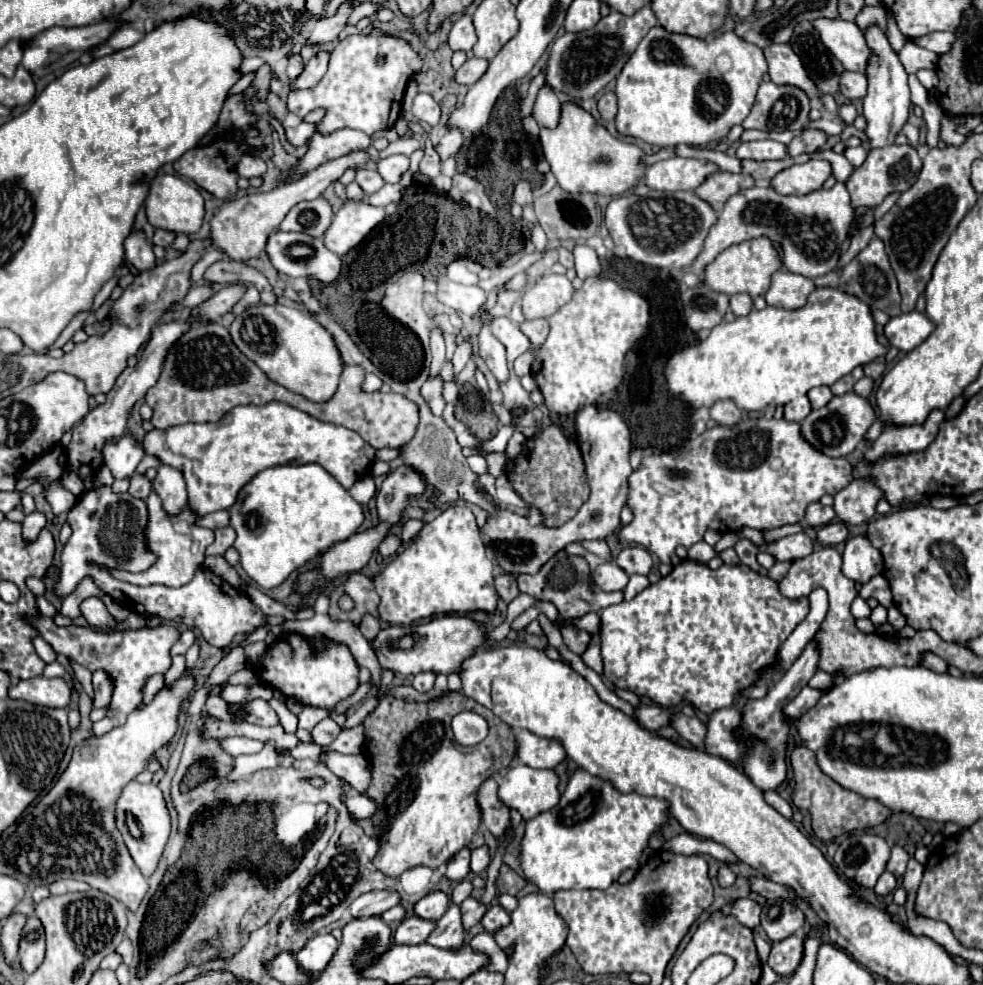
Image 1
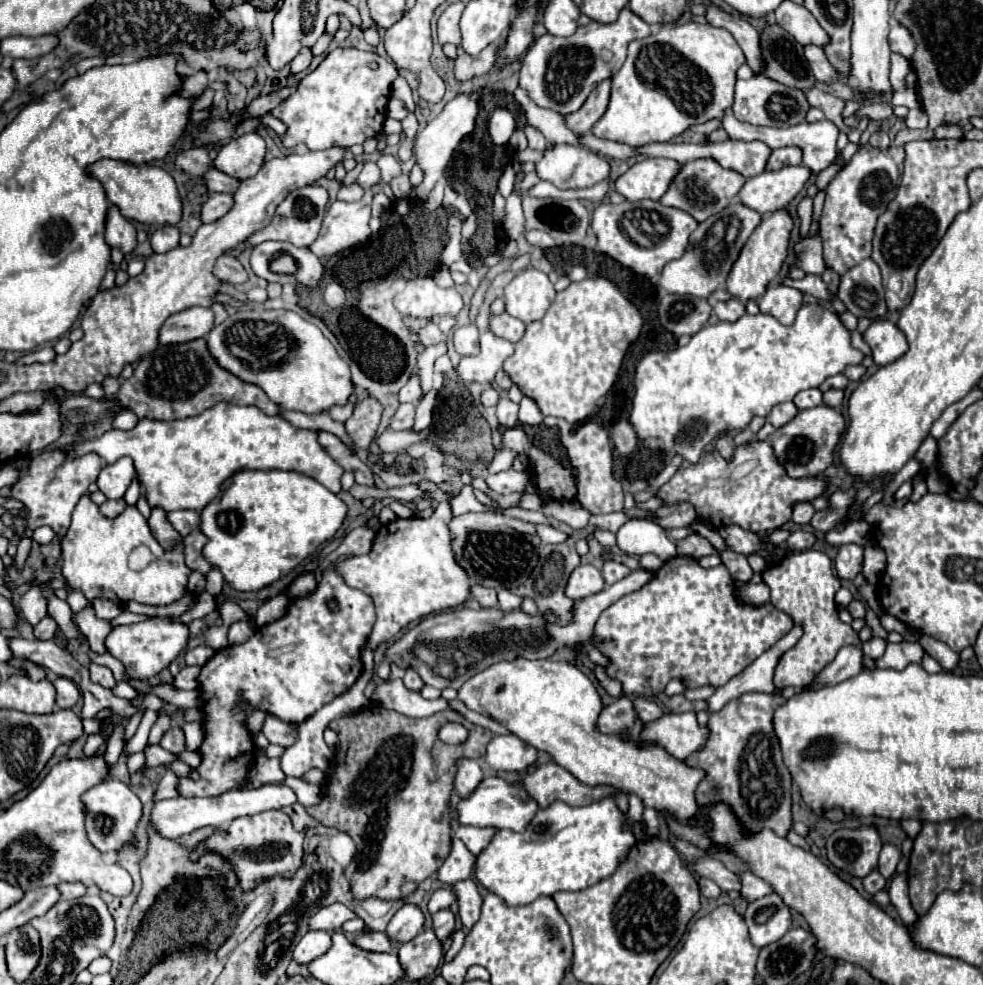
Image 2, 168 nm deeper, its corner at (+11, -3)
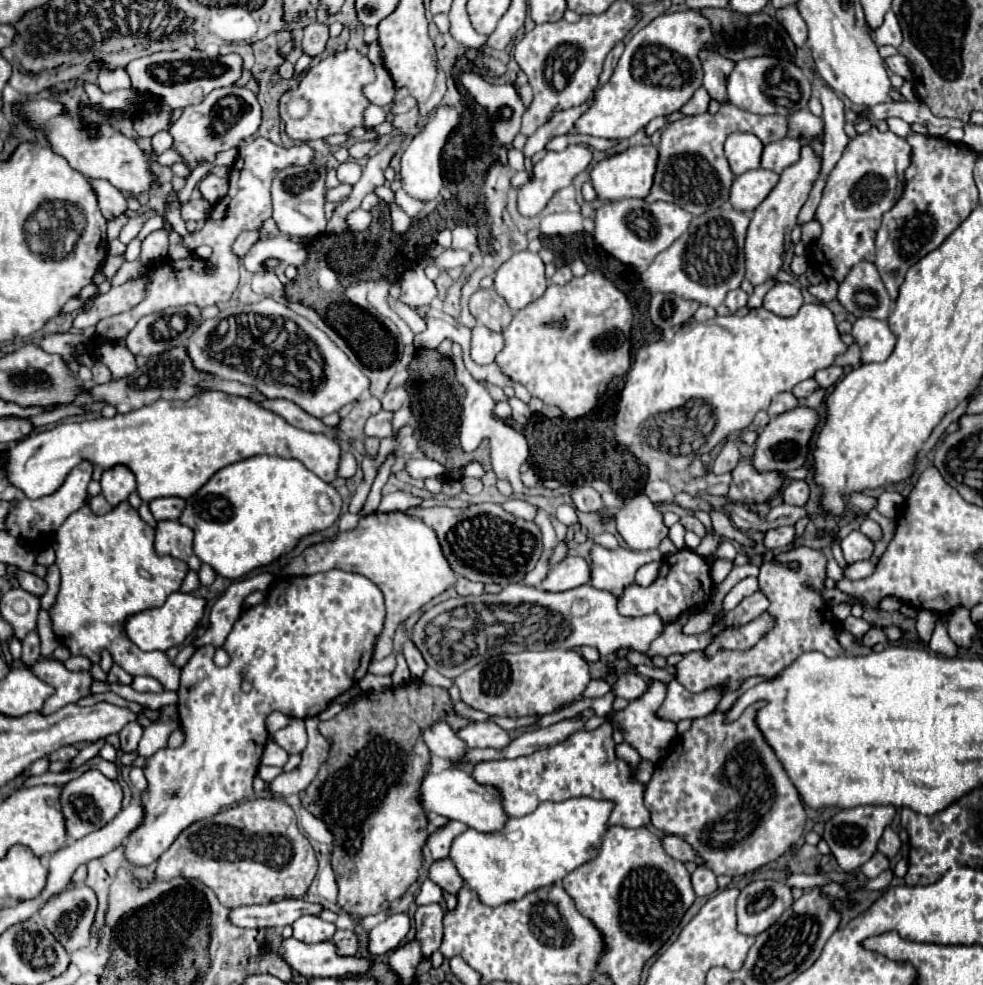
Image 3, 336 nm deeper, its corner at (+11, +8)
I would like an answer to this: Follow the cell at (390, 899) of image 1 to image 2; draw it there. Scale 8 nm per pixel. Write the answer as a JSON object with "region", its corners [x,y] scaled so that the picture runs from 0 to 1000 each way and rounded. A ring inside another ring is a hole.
{"region":[[[340,917],[334,921],[328,921],[313,937],[315,943],[330,943],[330,945],[340,945],[346,943],[354,933],[360,933],[362,927],[358,923],[354,923],[348,917]]]}

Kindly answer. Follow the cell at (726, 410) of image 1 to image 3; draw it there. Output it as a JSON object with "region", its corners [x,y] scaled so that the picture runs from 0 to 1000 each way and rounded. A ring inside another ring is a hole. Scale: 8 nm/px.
{"region":[[[741,447],[741,449],[737,451],[737,455],[732,457],[732,461],[726,465],[724,479],[726,479],[726,481],[739,481],[739,479],[747,477],[751,469],[753,469],[751,453],[749,453],[747,447]]]}

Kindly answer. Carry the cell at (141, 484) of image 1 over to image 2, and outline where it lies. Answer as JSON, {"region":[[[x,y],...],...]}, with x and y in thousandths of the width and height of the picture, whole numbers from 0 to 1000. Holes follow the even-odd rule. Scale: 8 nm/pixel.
{"region":[[[122,505],[122,507],[110,507],[106,513],[102,513],[102,521],[108,523],[108,525],[114,525],[114,527],[118,523],[122,523],[126,517],[128,517],[128,507],[126,505]]]}

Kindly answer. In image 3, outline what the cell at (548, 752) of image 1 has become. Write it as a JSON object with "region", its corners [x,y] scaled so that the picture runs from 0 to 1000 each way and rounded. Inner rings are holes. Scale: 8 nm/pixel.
{"region":[[[480,733],[464,743],[464,747],[480,759],[513,759],[519,755],[519,747],[507,735]]]}

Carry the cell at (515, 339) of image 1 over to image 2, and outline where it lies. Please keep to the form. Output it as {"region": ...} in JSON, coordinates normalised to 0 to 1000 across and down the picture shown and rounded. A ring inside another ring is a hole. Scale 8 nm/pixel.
{"region":[[[492,336],[488,340],[488,358],[482,362],[472,362],[466,371],[466,379],[472,387],[501,389],[503,381],[511,375],[511,369],[521,360],[523,350],[501,336]]]}

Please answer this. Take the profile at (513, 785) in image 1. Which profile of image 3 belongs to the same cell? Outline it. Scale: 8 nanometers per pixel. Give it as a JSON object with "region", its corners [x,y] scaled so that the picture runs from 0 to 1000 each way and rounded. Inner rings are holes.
{"region":[[[456,780],[450,784],[435,782],[433,788],[429,790],[429,796],[427,796],[425,814],[433,826],[442,824],[452,830],[466,832],[486,845],[507,845],[513,841],[513,837],[517,832],[517,828],[513,826],[511,810],[507,806],[507,802],[501,798],[484,796],[476,784],[466,782],[466,780]]]}

